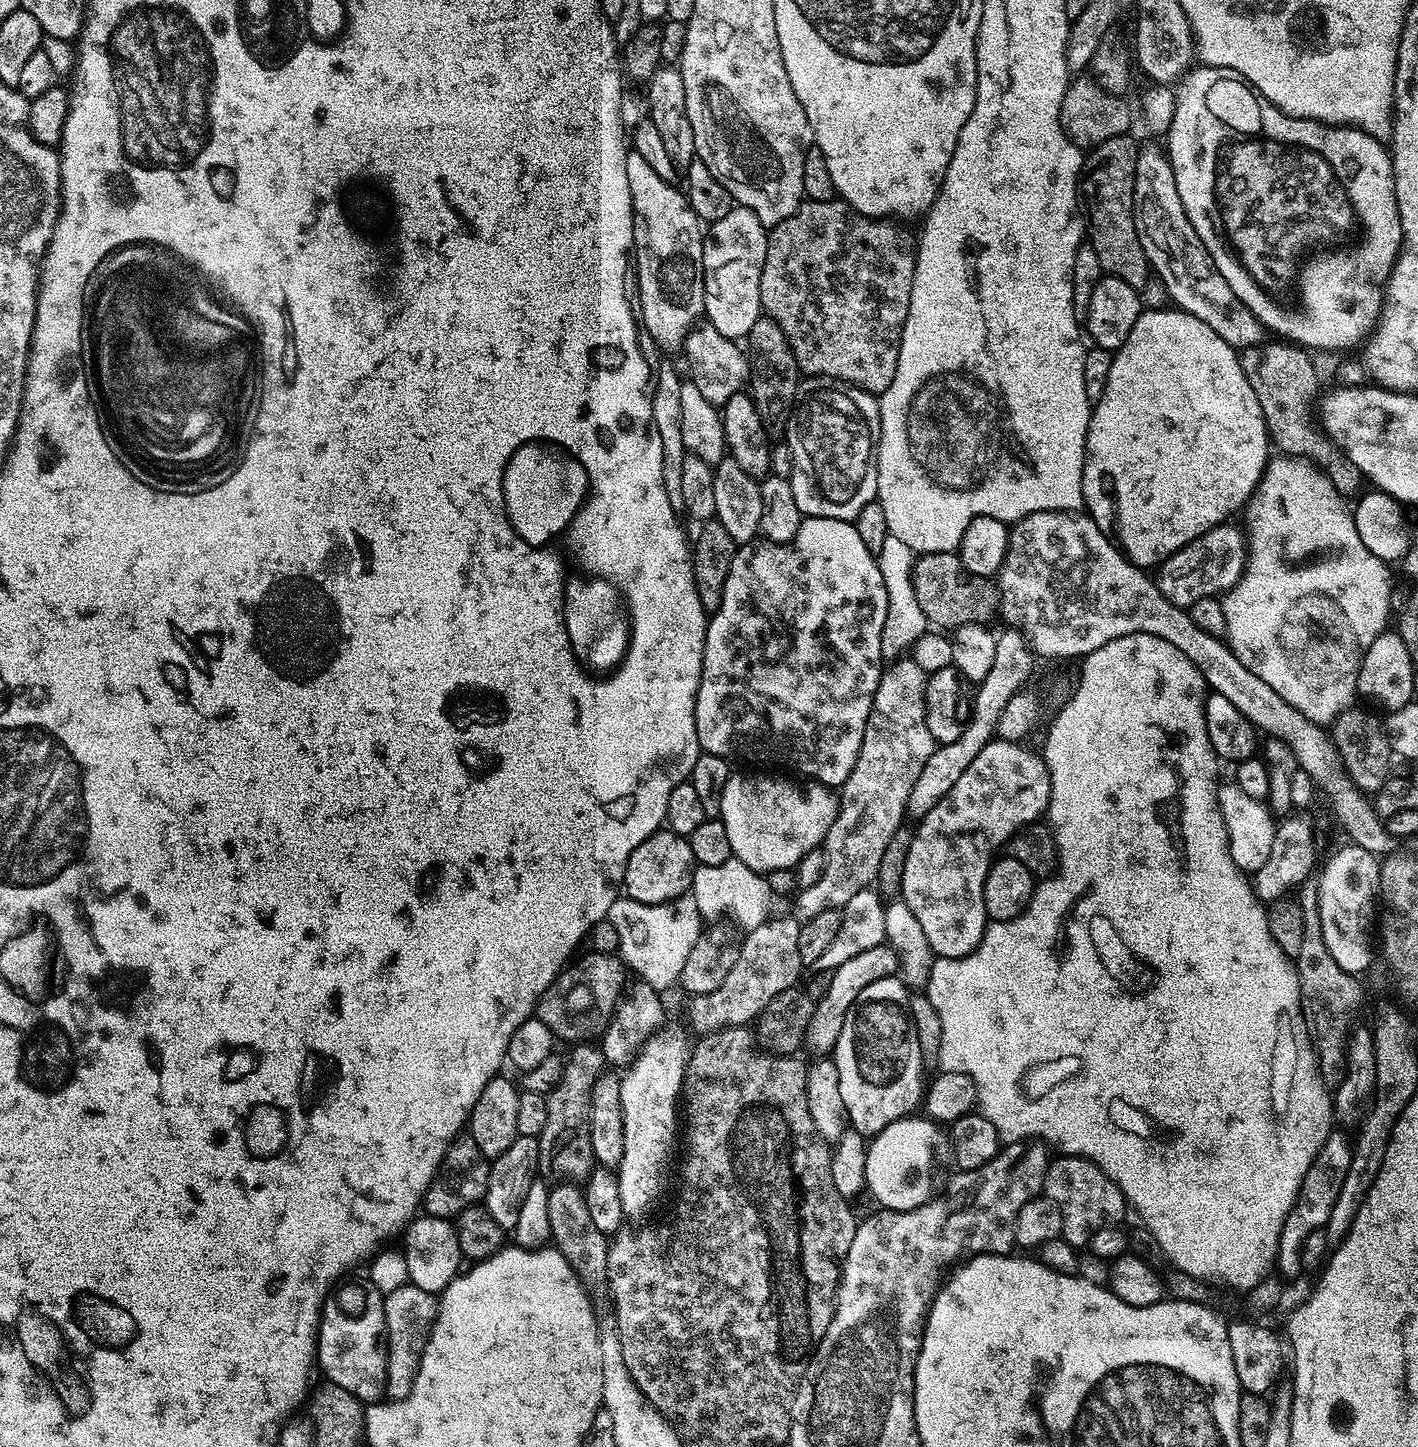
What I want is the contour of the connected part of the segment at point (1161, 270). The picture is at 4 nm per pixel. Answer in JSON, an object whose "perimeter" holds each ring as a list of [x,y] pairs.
{"perimeter":[[[1148,148],[1143,149],[1139,156],[1139,167],[1135,170],[1135,198],[1136,198],[1136,229],[1139,232],[1139,240],[1142,242],[1143,252],[1147,256],[1148,265],[1151,268],[1151,271],[1160,278],[1167,294],[1170,296],[1171,300],[1169,300],[1175,307],[1179,310],[1184,311],[1186,313],[1193,314],[1194,318],[1201,319],[1202,322],[1209,326],[1210,329],[1214,330],[1216,334],[1219,335],[1220,338],[1232,348],[1237,350],[1242,348],[1249,348],[1251,345],[1259,344],[1263,341],[1265,337],[1266,330],[1257,316],[1250,311],[1248,307],[1245,306],[1240,299],[1237,298],[1237,295],[1234,294],[1234,290],[1231,290],[1229,283],[1226,282],[1226,278],[1221,274],[1221,272],[1216,268],[1213,258],[1209,251],[1206,250],[1205,244],[1202,242],[1200,236],[1197,231],[1194,230],[1194,226],[1190,223],[1190,218],[1187,217],[1185,212],[1185,206],[1182,204],[1182,198],[1178,195],[1178,186],[1176,180],[1176,172],[1173,170],[1171,161],[1167,158],[1167,155],[1160,154],[1156,150],[1148,150]]]}

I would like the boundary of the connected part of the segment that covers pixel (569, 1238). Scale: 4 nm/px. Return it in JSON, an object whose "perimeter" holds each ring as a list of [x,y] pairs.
{"perimeter":[[[556,1182],[548,1189],[550,1198],[550,1230],[551,1243],[564,1255],[572,1268],[586,1282],[593,1282],[596,1278],[608,1275],[608,1246],[609,1237],[598,1226],[594,1226],[590,1218],[590,1209],[586,1207],[584,1189],[576,1182]]]}

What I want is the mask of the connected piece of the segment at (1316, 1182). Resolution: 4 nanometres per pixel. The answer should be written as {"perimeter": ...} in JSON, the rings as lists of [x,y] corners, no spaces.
{"perimeter":[[[1333,1130],[1326,1138],[1322,1150],[1318,1150],[1314,1162],[1310,1162],[1310,1170],[1306,1170],[1306,1174],[1302,1178],[1298,1198],[1294,1198],[1294,1206],[1290,1210],[1290,1214],[1286,1214],[1286,1222],[1280,1235],[1274,1261],[1275,1267],[1280,1267],[1278,1270],[1283,1277],[1301,1275],[1302,1242],[1306,1238],[1306,1234],[1327,1225],[1330,1210],[1334,1210],[1334,1202],[1338,1202],[1338,1194],[1342,1194],[1342,1182],[1346,1182],[1346,1170],[1350,1170],[1351,1161],[1352,1140],[1349,1133],[1347,1136],[1340,1130]]]}

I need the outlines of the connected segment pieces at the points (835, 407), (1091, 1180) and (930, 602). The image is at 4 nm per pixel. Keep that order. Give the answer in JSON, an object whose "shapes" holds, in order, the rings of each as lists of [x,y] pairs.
{"shapes":[[[[829,376],[801,379],[800,392],[803,395],[797,399],[786,425],[786,443],[793,458],[790,479],[794,502],[798,502],[801,517],[817,516],[855,521],[862,506],[876,499],[878,490],[876,447],[880,445],[880,401],[864,388],[857,388],[855,384],[848,384],[845,380],[832,380]]],[[[1057,1155],[1049,1163],[1044,1179],[1043,1195],[1058,1206],[1062,1214],[1062,1239],[1080,1250],[1090,1238],[1107,1224],[1119,1225],[1124,1216],[1126,1201],[1122,1190],[1101,1168],[1085,1156]]],[[[930,552],[921,555],[912,572],[918,606],[936,630],[955,630],[967,624],[991,625],[998,616],[998,588],[987,576],[970,574],[956,552]]]]}

